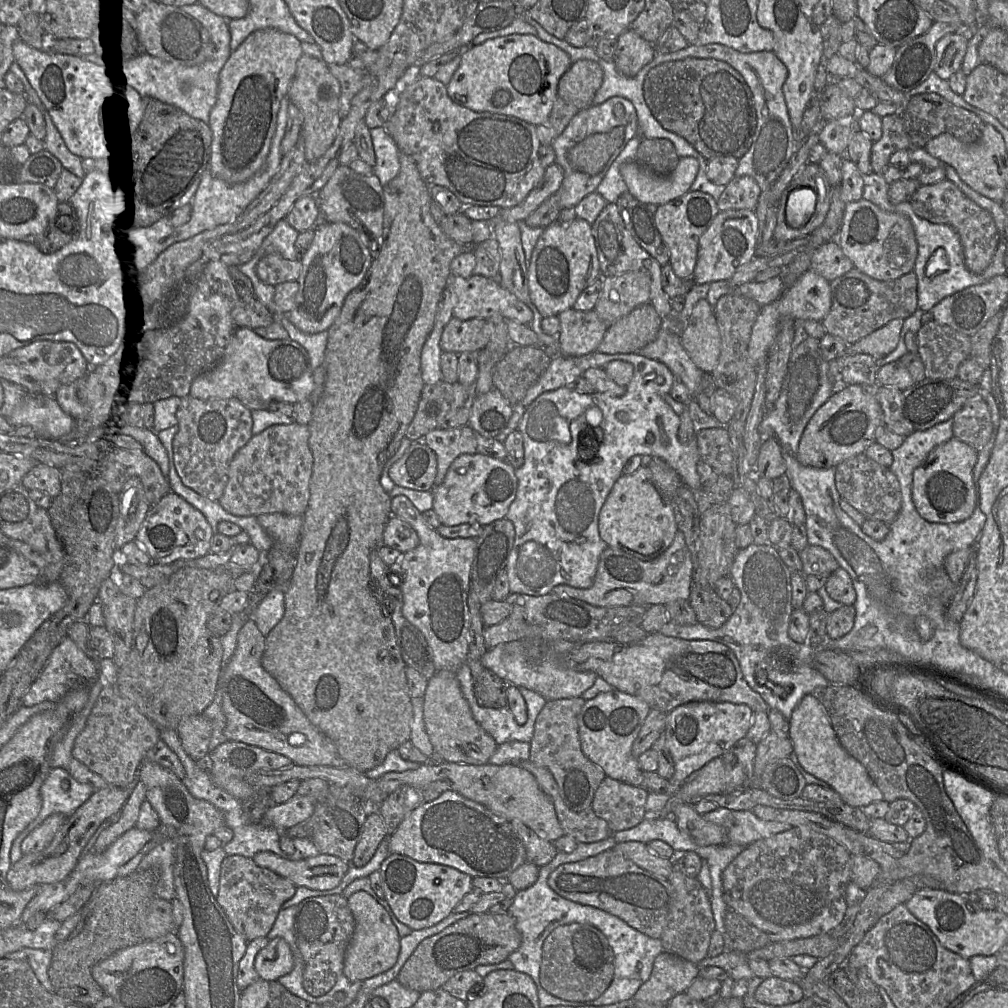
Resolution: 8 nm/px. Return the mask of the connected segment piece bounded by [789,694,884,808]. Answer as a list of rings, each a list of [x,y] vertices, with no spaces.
[[[805,695],[794,709],[789,719],[789,738],[803,768],[826,782],[845,804],[863,808],[884,800],[866,768],[841,746],[825,708],[813,695]]]

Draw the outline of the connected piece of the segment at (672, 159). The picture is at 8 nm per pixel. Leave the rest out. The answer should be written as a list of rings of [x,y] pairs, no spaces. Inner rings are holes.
[[[643,138],[635,155],[637,163],[658,175],[670,174],[679,159],[672,142],[663,138]]]

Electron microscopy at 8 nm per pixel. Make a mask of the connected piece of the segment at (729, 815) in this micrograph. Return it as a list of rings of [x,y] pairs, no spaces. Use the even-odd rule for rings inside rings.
[[[719,806],[703,814],[702,817],[726,829],[725,844],[736,844],[743,847],[792,827],[784,822],[762,820],[752,810],[733,810]]]

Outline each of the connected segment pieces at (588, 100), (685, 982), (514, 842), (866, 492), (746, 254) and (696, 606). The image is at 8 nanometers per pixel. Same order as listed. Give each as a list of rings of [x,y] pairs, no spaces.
[[[578,60],[571,63],[559,79],[557,95],[581,111],[593,105],[594,96],[602,81],[603,70],[597,62]]]
[[[663,951],[655,958],[649,979],[640,986],[632,999],[667,1004],[674,996],[686,992],[698,976],[696,964]]]
[[[453,790],[444,791],[435,800],[423,802],[412,810],[395,832],[389,835],[389,851],[422,863],[450,866],[472,878],[490,877],[501,881],[506,881],[513,871],[527,862],[525,847],[515,834],[511,821]]]
[[[861,453],[843,461],[835,468],[835,486],[840,495],[866,519],[890,525],[901,509],[901,489],[897,477],[888,467],[880,465]]]
[[[753,210],[720,211],[709,228],[701,235],[692,280],[695,284],[711,284],[730,280],[737,268],[756,256],[758,219]]]
[[[693,578],[688,601],[695,611],[697,622],[711,629],[721,627],[734,610],[718,596],[714,587],[694,584]]]

